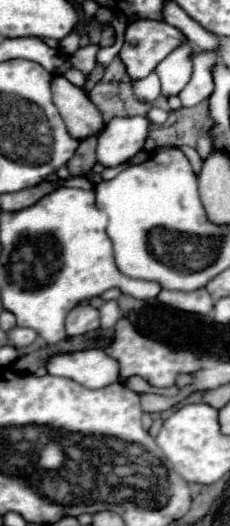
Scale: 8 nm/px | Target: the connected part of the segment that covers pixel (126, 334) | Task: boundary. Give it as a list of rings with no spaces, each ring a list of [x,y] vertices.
[[[125,317],[121,321],[117,321],[117,325],[115,325],[115,339],[105,349],[105,353],[109,353],[113,359],[119,361],[123,379],[129,379],[131,375],[141,375],[153,387],[169,387],[169,385],[175,383],[175,377],[179,373],[195,373],[201,367],[199,365],[201,361],[191,351],[175,351],[175,349],[169,349],[163,343],[157,343],[153,339],[147,339],[147,337],[139,335]]]

